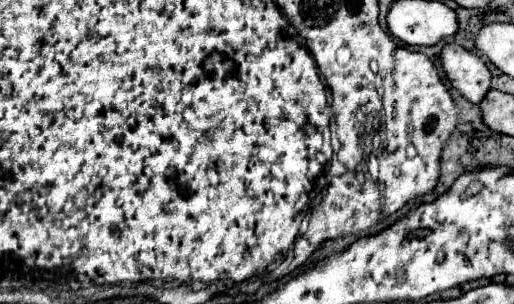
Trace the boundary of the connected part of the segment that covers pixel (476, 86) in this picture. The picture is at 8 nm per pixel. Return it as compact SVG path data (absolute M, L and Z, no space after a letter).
M445 44L441 62L453 88L457 88L473 104L479 104L483 96L487 96L487 92L491 90L493 74L481 60L481 56L457 44Z

